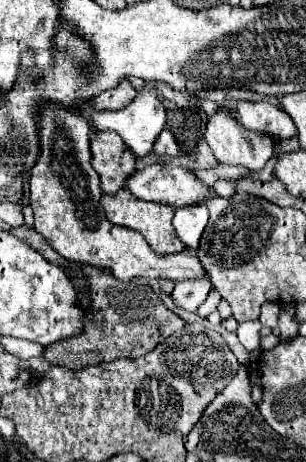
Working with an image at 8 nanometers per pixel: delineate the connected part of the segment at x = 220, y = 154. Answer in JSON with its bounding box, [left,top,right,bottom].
[205,105,275,171]

